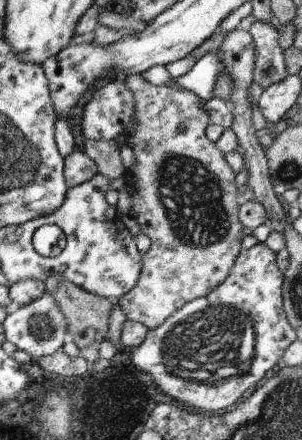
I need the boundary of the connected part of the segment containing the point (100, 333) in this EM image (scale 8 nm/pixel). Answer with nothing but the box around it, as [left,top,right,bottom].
[44,275,117,368]

